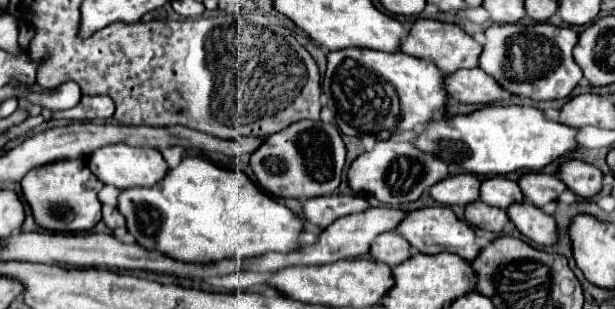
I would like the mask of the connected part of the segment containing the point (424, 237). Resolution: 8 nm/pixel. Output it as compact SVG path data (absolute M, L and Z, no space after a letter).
M432 206L432 208L408 212L408 222L404 222L404 226L400 226L400 230L396 230L396 232L400 236L404 236L416 252L422 252L422 254L454 252L468 262L472 262L472 258L476 258L480 254L480 246L476 244L474 230L470 228L470 224L456 218L452 208L448 208L448 206Z

